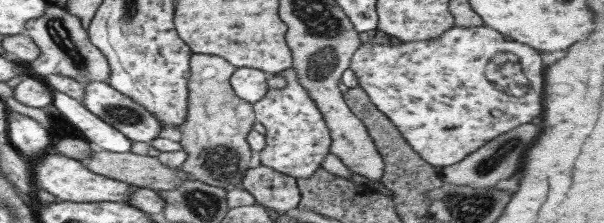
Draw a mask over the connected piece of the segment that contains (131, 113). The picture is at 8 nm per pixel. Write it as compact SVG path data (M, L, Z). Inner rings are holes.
M89 81L84 83L85 96L82 103L92 112L123 133L130 141L142 141L142 143L150 143L156 139L163 127L161 121L153 114L150 113L144 106L136 103L132 98L127 95L121 94L120 91L114 89L107 82L102 81Z

